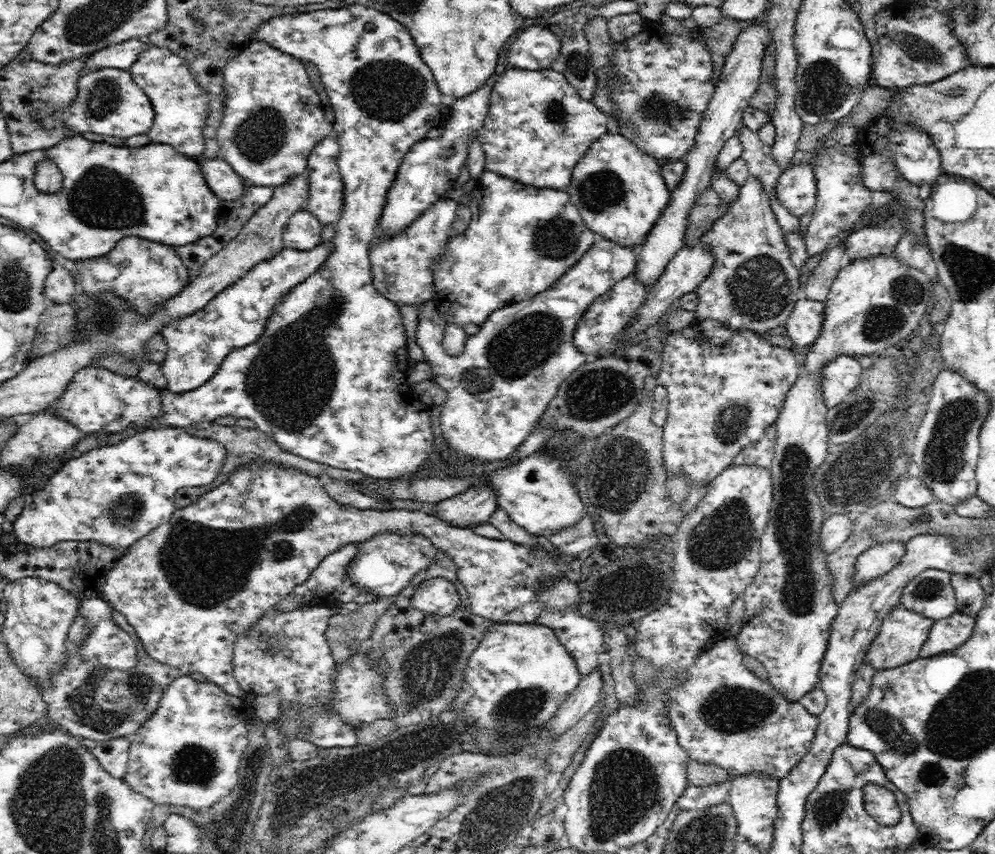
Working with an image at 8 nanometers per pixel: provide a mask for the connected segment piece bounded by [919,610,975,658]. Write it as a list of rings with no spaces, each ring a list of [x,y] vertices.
[[[958,610],[948,618],[934,621],[919,657],[952,654],[972,636],[974,625],[975,618],[962,614]]]

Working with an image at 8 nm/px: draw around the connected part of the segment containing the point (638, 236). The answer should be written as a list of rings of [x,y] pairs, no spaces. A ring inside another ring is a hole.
[[[613,127],[594,140],[578,160],[566,190],[572,204],[578,207],[584,224],[596,236],[602,235],[628,247],[644,242],[646,234],[670,202],[670,191],[657,159]]]

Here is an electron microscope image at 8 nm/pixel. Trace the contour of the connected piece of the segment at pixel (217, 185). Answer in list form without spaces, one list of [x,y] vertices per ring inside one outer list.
[[[200,158],[199,166],[210,190],[219,199],[238,200],[242,198],[242,182],[244,179],[234,173],[230,164],[223,158]]]

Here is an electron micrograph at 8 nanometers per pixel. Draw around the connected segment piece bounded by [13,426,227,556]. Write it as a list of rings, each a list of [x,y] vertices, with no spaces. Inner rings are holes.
[[[178,426],[148,427],[137,431],[127,440],[118,440],[115,444],[94,448],[66,460],[44,488],[24,494],[24,509],[13,522],[17,540],[36,548],[54,546],[61,541],[96,541],[119,550],[123,556],[138,539],[157,526],[170,522],[178,488],[204,486],[220,474],[227,455],[222,444],[190,435],[185,428]]]

